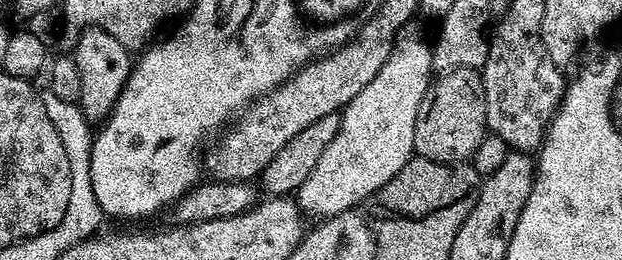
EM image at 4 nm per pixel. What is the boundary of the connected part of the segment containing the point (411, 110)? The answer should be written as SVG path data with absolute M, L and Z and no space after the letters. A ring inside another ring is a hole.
M409 32L398 33L387 63L379 67L379 75L375 75L375 79L371 79L371 83L367 83L367 87L363 87L363 91L359 91L359 95L355 95L355 99L351 99L351 103L347 103L341 110L341 126L335 139L327 143L327 151L323 151L319 163L315 163L311 175L303 179L295 194L302 214L309 216L310 213L313 219L324 219L348 209L356 210L391 178L399 175L399 171L403 171L403 167L414 157L415 119L419 115L419 103L423 103L423 95L429 90L435 76L435 66L430 42L425 42L417 33Z

